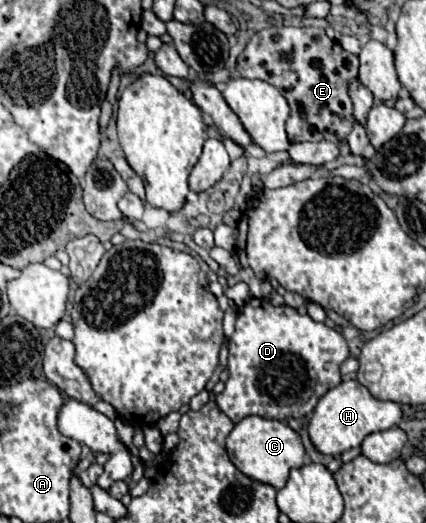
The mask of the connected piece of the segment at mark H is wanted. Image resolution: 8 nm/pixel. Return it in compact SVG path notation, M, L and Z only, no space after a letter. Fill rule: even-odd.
M350 378L350 380L342 380L336 388L328 390L318 400L314 414L310 418L308 434L310 434L310 440L314 442L314 446L322 454L340 456L342 452L360 446L368 434L388 430L388 428L396 426L400 420L402 420L402 406L400 404L376 400L368 392L368 388L364 388L358 380Z

